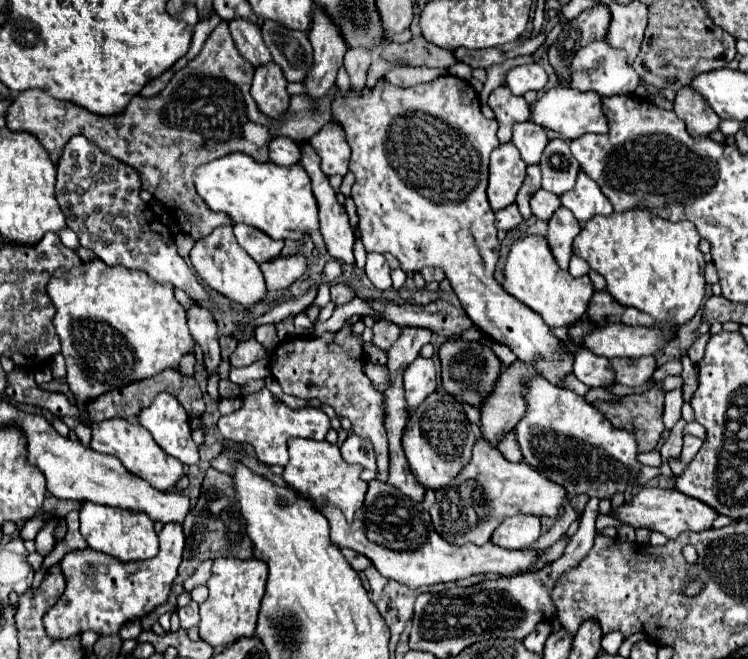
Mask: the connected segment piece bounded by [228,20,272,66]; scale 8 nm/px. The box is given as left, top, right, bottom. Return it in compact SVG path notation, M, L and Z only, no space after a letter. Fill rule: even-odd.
M232 20L230 24L230 32L232 38L240 50L240 54L250 60L254 66L262 66L268 64L272 60L262 36L260 36L260 28L248 20Z

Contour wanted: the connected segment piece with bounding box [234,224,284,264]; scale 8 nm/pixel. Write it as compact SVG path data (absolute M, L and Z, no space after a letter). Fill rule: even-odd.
M234 224L234 236L238 244L258 262L264 264L268 260L274 260L280 256L280 250L284 246L282 240L270 240L270 236L258 232L256 228L250 228L248 224Z

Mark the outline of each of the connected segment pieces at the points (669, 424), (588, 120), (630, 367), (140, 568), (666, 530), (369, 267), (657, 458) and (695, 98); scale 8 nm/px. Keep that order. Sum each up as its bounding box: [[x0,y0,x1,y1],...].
[[664,388,682,430],[532,86,608,140],[610,356,656,386],[44,524,184,640],[618,488,718,538],[366,252,392,290],[638,450,662,466],[674,88,722,136]]

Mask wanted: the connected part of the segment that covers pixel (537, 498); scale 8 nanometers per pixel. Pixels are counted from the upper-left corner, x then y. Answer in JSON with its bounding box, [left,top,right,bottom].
[430,440,568,544]

